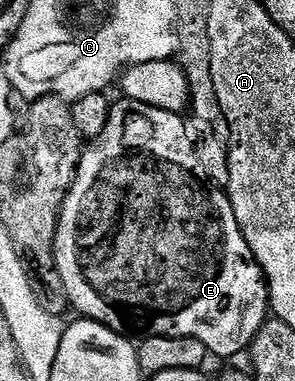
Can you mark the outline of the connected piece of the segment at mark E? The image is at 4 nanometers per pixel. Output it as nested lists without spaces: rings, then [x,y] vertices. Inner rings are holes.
[[[116,101],[109,111],[105,129],[85,148],[80,158],[76,178],[66,195],[56,228],[56,270],[66,287],[69,306],[73,310],[77,309],[81,318],[102,323],[110,331],[129,339],[196,337],[208,348],[213,358],[236,357],[243,349],[245,352],[270,317],[268,282],[238,227],[238,219],[228,201],[227,192],[215,193],[211,188],[215,189],[204,172],[204,166],[199,163],[196,146],[187,134],[185,118],[181,114],[162,111],[158,107],[146,107],[146,103],[137,101]]]

